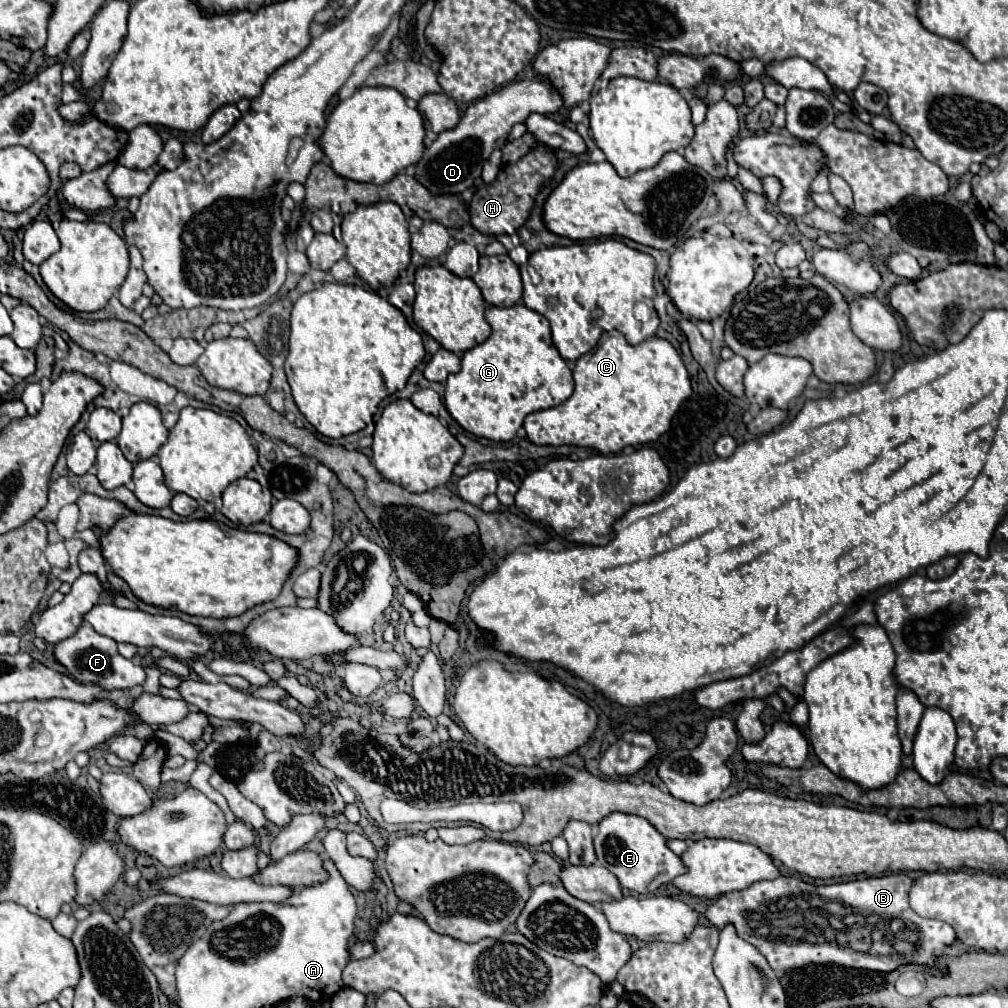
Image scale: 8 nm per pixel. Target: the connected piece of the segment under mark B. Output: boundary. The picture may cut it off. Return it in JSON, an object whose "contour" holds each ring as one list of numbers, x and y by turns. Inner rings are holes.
{"contour":[[904,873,818,885,818,887,798,877,778,877,772,881,758,881,742,891,720,895,712,905,708,905,704,917,718,931,722,931,726,925,734,925,738,937,754,945,768,959,770,967,780,973,802,969,812,963,814,965,834,963,840,967,880,971,880,973,892,973,902,965,936,967,938,957,942,957,942,947,950,947,956,939,956,933,948,923,938,919,924,919,912,911,912,907,908,905,908,893,912,885,914,879,910,879],[852,943,882,943,886,945,886,949,884,953,866,953,852,949]]}

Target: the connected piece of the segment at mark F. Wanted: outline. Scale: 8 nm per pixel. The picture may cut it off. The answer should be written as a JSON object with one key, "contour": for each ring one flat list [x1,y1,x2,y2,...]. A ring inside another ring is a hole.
{"contour":[[80,625,80,629,70,639,60,641,54,647,54,655,68,669,68,673,80,683,100,683,102,687,132,689,132,687,142,685,146,679,146,673,140,665,136,665,130,659,124,659,118,653,116,643,110,637,96,633,90,625]]}

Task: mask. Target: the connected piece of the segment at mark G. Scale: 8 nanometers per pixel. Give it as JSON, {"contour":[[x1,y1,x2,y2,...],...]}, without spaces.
{"contour":[[522,303,512,307,488,307,486,321,492,327,492,335,474,349,468,349,462,357,462,369,448,375,444,405,452,419,456,419,468,433,490,441,512,441,526,415,556,407,566,401,574,391,574,379,566,361,560,357,552,343,548,319,540,313,530,311]]}

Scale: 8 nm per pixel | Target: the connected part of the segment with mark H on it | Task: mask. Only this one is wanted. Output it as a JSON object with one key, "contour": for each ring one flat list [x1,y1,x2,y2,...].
{"contour":[[534,147,518,163,504,165,492,183,482,185,474,193,470,203,470,223,484,235,502,235,502,233,512,235,528,219,538,189,550,181,554,169,556,169,554,151,544,147]]}

